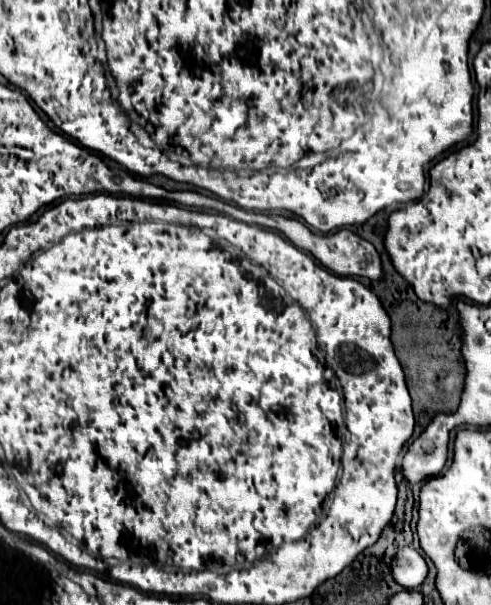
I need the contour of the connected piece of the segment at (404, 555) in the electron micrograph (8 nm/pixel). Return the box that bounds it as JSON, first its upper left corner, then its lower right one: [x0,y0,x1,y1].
[391,546,429,588]

